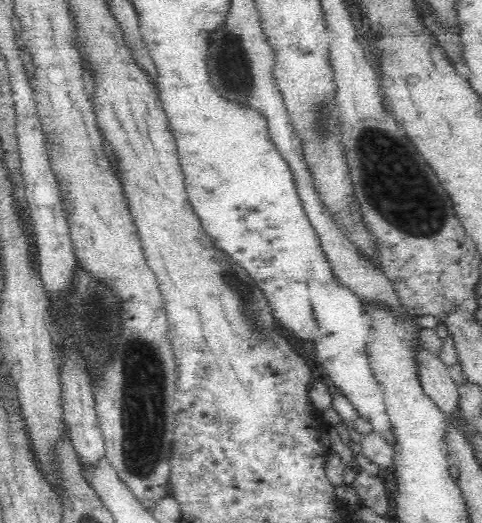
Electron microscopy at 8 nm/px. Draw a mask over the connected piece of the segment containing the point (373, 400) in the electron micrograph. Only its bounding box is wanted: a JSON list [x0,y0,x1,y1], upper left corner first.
[310,275,395,448]

